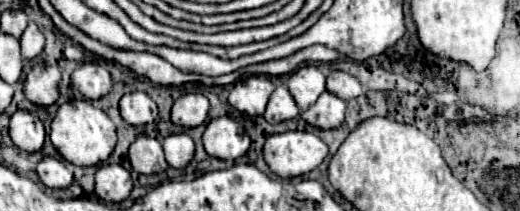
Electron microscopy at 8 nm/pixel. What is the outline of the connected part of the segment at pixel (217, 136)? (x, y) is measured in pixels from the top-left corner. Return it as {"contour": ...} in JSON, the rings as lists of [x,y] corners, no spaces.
{"contour":[[[230,117],[212,119],[204,131],[206,153],[224,161],[234,161],[242,157],[250,147],[250,137],[242,133],[240,123]]]}

